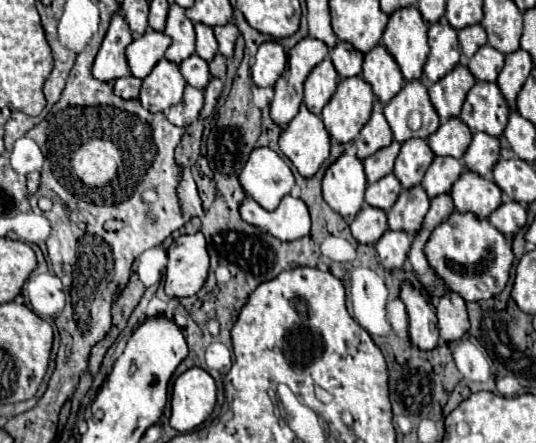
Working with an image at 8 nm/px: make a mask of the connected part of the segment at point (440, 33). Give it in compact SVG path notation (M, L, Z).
M439 21L429 27L429 57L425 63L425 77L435 83L443 79L447 73L459 65L459 43L457 43L457 31L447 25L447 21Z

